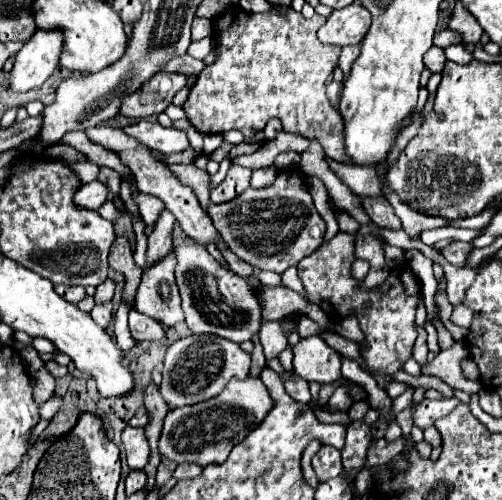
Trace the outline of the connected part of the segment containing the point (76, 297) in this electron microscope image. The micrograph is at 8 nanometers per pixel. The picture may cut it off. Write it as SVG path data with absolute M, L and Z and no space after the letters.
M58 284L56 286L56 294L60 294L64 300L68 300L72 304L78 304L86 296L84 288L80 288L80 286L66 286L66 284Z

